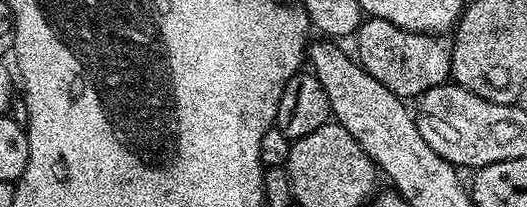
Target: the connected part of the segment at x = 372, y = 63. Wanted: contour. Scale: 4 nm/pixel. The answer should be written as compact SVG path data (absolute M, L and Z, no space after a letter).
M368 17L361 20L354 34L356 41L355 56L361 67L382 87L394 91L401 99L419 99L426 91L445 84L452 76L452 46L443 36L430 33L411 33L399 29L386 19Z

